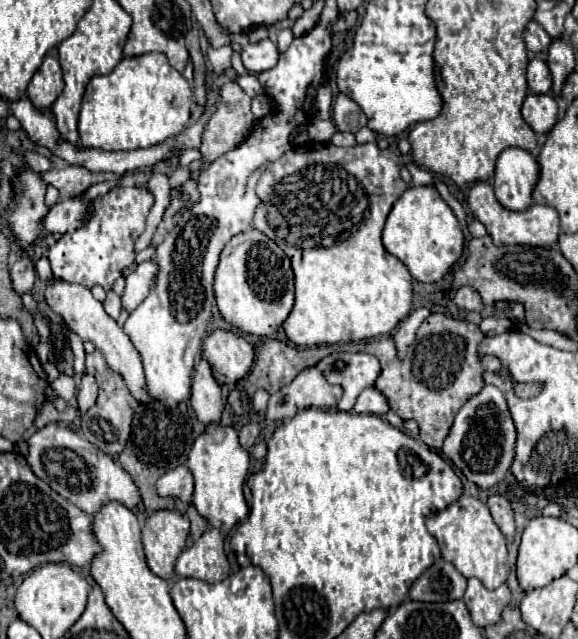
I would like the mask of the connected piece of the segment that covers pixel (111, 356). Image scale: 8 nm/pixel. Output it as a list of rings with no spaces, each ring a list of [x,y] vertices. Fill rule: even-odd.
[[[53,280],[45,290],[45,300],[51,306],[51,310],[59,314],[83,342],[95,344],[95,348],[105,356],[109,368],[115,370],[125,380],[125,384],[129,386],[129,392],[133,394],[137,402],[151,404],[151,396],[145,390],[145,372],[143,372],[143,362],[141,362],[141,356],[137,354],[137,348],[129,340],[129,336],[123,332],[123,328],[119,328],[119,324],[113,318],[109,318],[109,314],[103,310],[103,304],[93,298],[89,288],[81,284],[69,284],[63,280]]]

